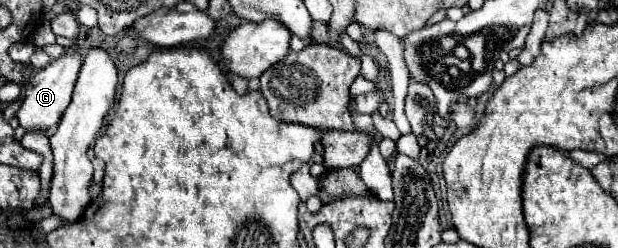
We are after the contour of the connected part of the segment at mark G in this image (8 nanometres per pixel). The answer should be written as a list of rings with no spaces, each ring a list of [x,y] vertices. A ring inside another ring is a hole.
[[[74,43],[70,47],[64,47],[64,53],[58,59],[54,59],[46,69],[34,73],[30,83],[24,87],[24,103],[22,103],[20,111],[16,113],[16,117],[24,129],[36,129],[36,127],[52,129],[58,125],[60,115],[70,105],[74,83],[76,83],[78,71],[82,67],[82,59],[84,59],[82,49]]]

